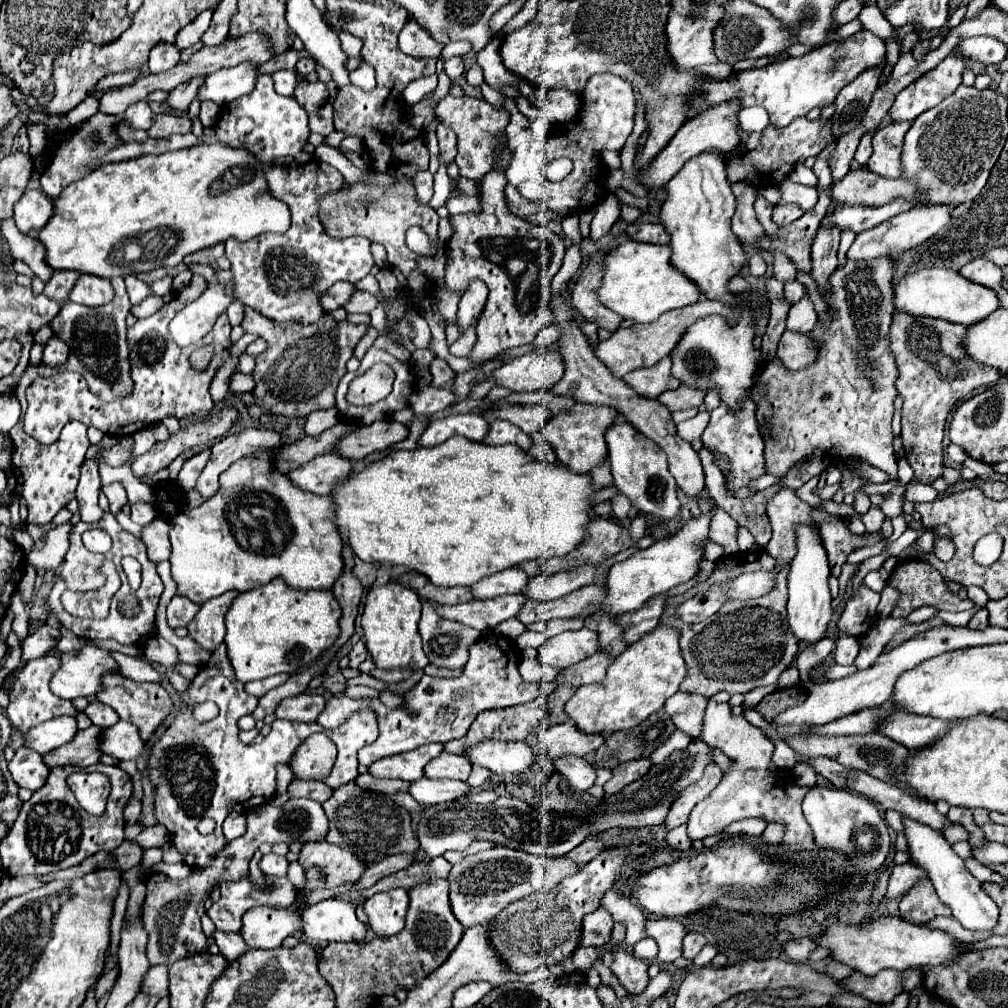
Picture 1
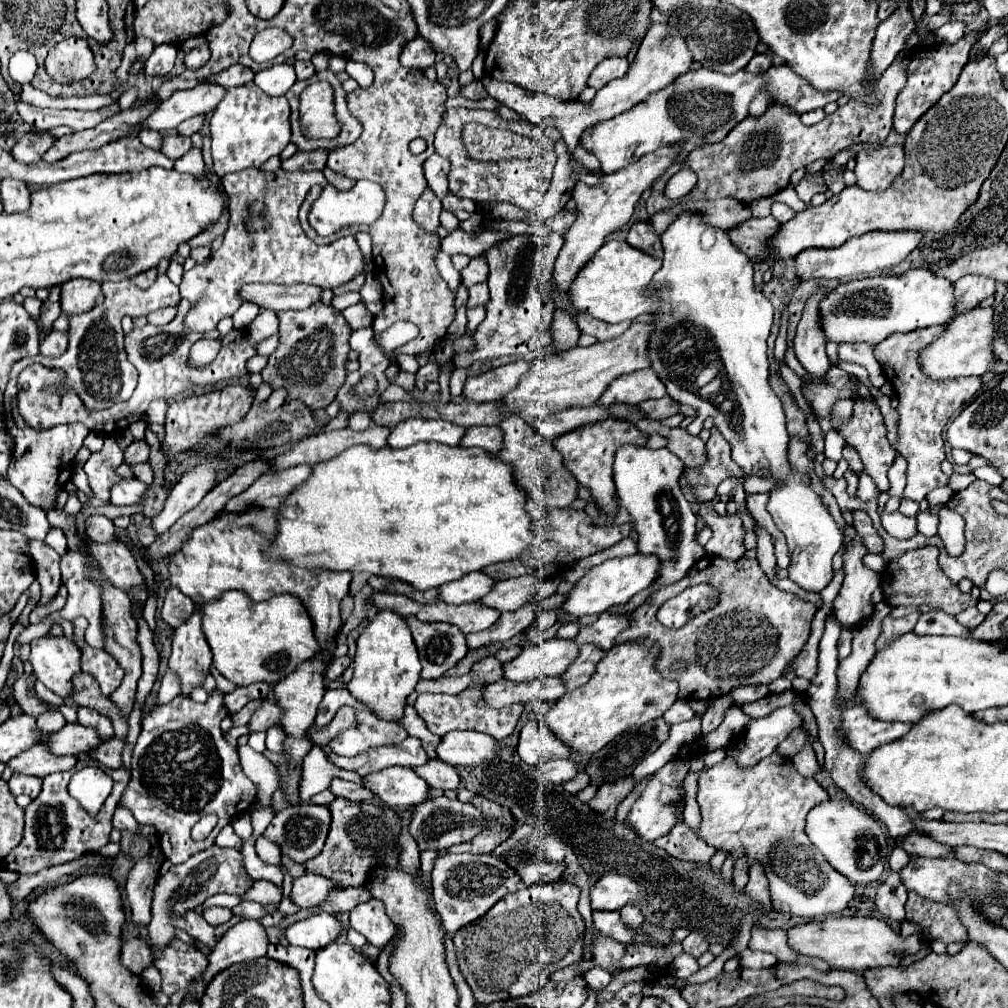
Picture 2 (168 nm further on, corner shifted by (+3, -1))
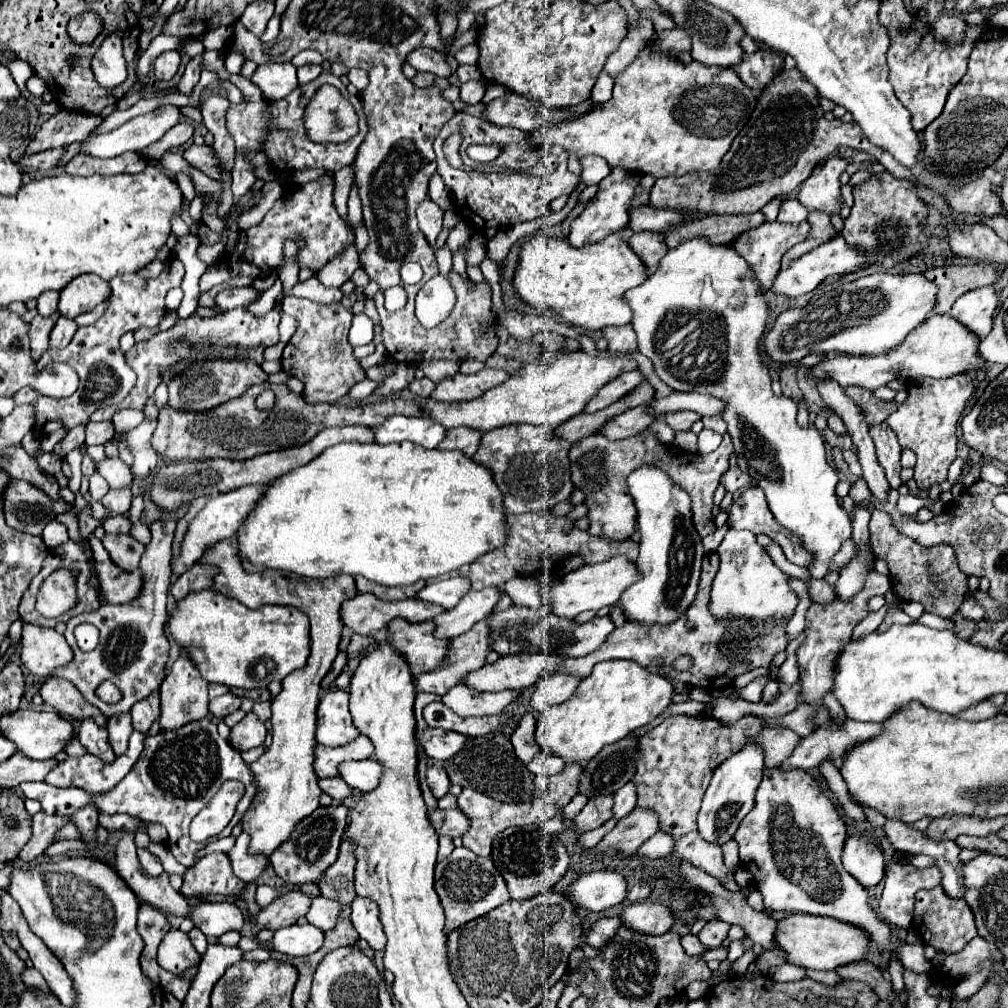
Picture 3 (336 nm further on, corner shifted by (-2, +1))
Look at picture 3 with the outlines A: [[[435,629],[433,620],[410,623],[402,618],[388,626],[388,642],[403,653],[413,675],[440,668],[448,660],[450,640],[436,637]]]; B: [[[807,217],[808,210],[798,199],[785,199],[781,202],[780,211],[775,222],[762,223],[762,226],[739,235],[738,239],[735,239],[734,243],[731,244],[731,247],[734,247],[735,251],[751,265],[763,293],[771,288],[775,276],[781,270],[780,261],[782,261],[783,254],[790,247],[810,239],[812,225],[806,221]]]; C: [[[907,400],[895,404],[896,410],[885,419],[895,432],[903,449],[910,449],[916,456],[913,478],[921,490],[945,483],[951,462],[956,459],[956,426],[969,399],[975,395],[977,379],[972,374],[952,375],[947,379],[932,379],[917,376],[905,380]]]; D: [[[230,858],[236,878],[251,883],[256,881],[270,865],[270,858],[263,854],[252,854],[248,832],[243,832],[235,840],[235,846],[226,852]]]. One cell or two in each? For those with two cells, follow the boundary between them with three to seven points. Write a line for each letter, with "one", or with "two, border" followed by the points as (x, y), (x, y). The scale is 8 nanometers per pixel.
A: one
B: two, border (776, 219), (778, 222), (801, 222), (805, 220)
C: one
D: one

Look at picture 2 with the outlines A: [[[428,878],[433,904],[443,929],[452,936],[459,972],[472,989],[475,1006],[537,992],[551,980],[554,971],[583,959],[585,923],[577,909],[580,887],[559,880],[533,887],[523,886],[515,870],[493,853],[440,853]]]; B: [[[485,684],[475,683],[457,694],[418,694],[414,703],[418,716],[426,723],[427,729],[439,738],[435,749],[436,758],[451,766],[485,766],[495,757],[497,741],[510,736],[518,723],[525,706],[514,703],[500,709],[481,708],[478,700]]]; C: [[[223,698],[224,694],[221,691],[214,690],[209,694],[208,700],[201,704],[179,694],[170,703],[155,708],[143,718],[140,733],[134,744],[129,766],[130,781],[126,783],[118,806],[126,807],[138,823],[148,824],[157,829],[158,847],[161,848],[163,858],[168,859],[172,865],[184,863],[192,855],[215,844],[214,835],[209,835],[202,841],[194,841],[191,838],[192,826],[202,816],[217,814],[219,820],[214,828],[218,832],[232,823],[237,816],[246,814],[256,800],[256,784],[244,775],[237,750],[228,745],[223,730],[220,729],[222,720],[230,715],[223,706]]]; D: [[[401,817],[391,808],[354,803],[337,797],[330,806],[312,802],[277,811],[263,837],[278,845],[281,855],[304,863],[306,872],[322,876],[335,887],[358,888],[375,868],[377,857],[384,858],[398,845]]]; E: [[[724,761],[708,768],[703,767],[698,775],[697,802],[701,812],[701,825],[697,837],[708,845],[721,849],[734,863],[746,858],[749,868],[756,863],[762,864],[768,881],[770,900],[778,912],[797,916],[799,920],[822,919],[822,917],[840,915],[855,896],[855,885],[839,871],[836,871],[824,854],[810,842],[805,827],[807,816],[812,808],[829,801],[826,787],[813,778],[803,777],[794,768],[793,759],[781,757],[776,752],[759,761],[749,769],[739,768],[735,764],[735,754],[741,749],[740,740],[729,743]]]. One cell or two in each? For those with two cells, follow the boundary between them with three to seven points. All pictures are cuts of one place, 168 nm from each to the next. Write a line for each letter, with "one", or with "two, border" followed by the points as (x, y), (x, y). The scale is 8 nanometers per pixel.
A: two, border (522, 885), (503, 896), (483, 915), (463, 925), (453, 936)
B: two, border (438, 737), (451, 730), (468, 729), (484, 732), (496, 741)
C: one
D: two, border (329, 806), (330, 824), (325, 842), (319, 853), (304, 863)
E: one

